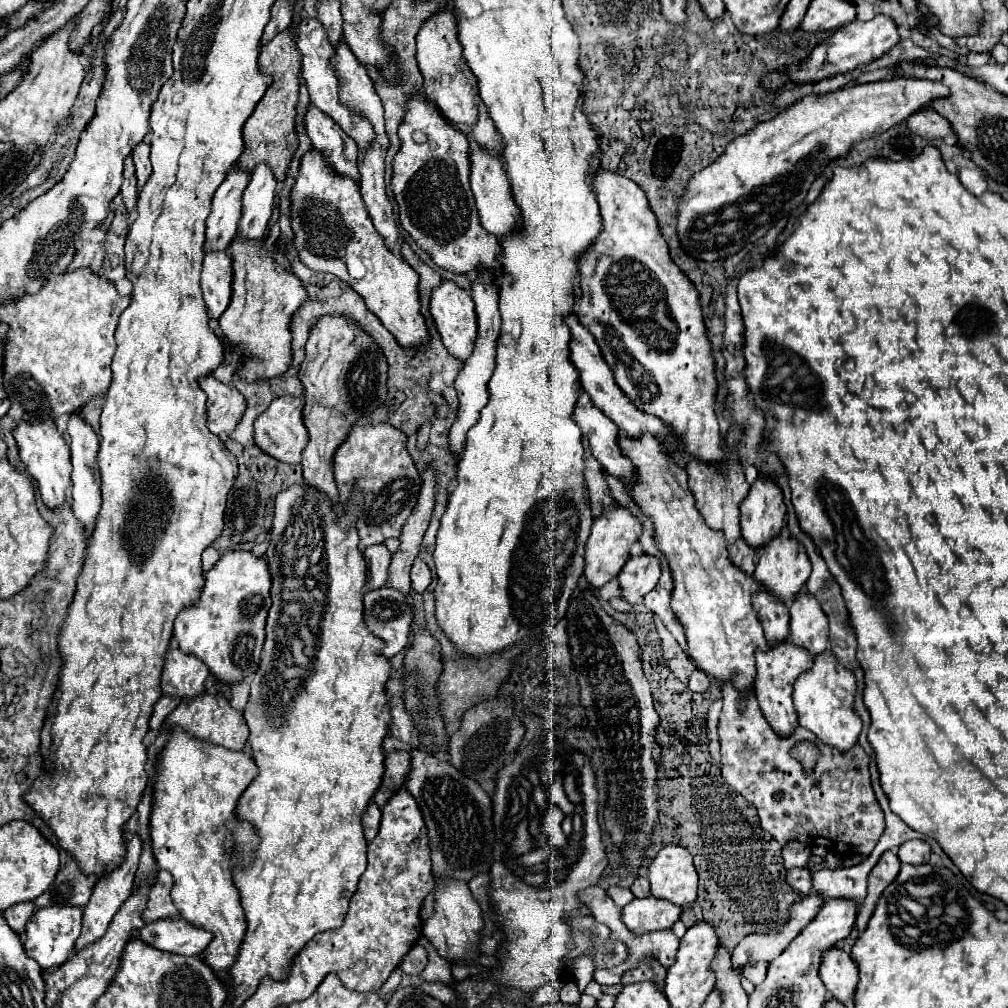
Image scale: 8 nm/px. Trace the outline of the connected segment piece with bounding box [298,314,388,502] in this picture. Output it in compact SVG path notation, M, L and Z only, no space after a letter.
M326 314L310 330L306 360L300 366L298 378L304 386L304 424L310 434L310 442L302 454L304 482L318 486L332 502L338 502L332 458L348 432L386 402L388 362L376 340L362 330L354 318L346 314Z

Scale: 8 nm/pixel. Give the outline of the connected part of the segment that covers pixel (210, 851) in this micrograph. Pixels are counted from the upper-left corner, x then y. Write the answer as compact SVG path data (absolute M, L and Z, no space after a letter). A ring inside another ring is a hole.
M174 730L156 770L154 808L150 816L156 864L174 878L172 902L180 910L180 916L214 936L204 948L202 960L222 982L228 982L230 968L238 958L240 942L246 934L246 918L240 906L240 892L234 886L232 868L252 864L260 844L252 824L236 818L236 806L244 790L258 776L258 768L246 752L204 744L182 730ZM228 832L234 836L232 856L226 856L224 848Z

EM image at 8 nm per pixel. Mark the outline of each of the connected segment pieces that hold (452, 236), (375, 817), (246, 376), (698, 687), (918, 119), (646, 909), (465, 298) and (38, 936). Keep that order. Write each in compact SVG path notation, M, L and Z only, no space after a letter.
M420 96L408 102L408 114L398 128L398 136L402 148L394 158L392 190L400 208L402 228L444 270L468 274L470 270L486 266L500 276L496 262L496 254L502 250L500 242L494 234L488 234L482 228L474 194L470 190L468 136L450 126L440 116L440 110Z
M370 802L368 808L366 808L366 812L364 812L364 816L362 816L364 834L366 834L366 840L368 840L368 842L372 842L372 840L376 838L376 834L378 834L378 826L380 826L380 818L382 818L380 808L378 808L374 802Z
M268 234L262 238L238 238L230 244L232 254L232 300L226 312L218 318L222 338L228 350L240 354L238 376L244 382L256 382L262 378L282 376L292 364L292 332L290 322L296 310L310 300L302 280L282 262L284 244L274 242L270 248L266 244Z
M696 670L692 676L690 676L690 682L688 682L690 690L692 692L708 692L710 690L710 676Z
M926 108L926 110L918 110L916 114L910 114L906 120L906 128L912 130L914 134L922 136L922 138L944 138L948 134L952 134L950 122L946 118L942 118L936 110Z
M654 896L634 898L630 904L622 908L622 922L630 932L638 936L654 930L672 928L678 916L680 916L680 906L668 900L656 900Z
M444 280L444 284L434 288L434 292L432 292L430 312L434 316L436 328L438 328L440 336L442 336L442 342L448 348L448 352L452 352L452 356L456 356L458 360L466 362L472 356L474 342L478 338L478 316L476 316L476 308L474 308L474 302L472 302L470 294L464 292L454 282Z
M80 906L40 908L28 920L24 948L30 954L30 958L34 958L42 966L42 970L48 970L52 966L60 966L70 958L74 942L80 936L80 928L82 928L82 908Z

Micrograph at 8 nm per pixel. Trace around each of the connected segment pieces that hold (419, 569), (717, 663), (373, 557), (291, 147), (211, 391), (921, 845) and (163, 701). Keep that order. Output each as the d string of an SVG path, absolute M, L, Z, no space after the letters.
M416 558L414 566L412 566L412 572L410 572L410 578L412 578L412 588L416 592L422 592L428 588L428 584L432 582L432 574L430 574L430 568L424 560Z
M620 432L620 446L632 458L640 480L640 486L636 484L630 488L630 494L636 498L642 512L652 518L658 548L670 562L674 578L672 610L686 628L690 660L696 668L702 668L720 680L734 676L738 690L752 688L754 652L766 646L762 626L750 600L752 592L758 590L758 584L732 562L724 532L710 530L704 524L688 488L686 470L664 454L660 442L648 432L642 434L642 440L628 438Z
M374 544L370 548L364 550L364 558L368 562L368 582L364 586L364 590L376 590L382 588L388 582L388 574L390 574L390 550L384 544Z
M284 30L268 44L260 48L260 70L270 74L274 80L266 90L264 98L258 102L256 110L244 124L244 144L246 150L240 158L244 158L244 166L252 172L252 168L264 160L270 162L278 182L284 182L286 170L294 152L298 150L298 134L296 134L296 104L298 104L298 90L300 90L300 74L302 74L302 54L296 46L298 34L294 30Z
M212 374L200 378L200 386L208 394L208 426L210 426L210 430L214 434L234 432L234 428L246 408L244 396L232 384L222 384Z
M908 840L900 846L898 858L908 864L924 864L930 856L930 844L924 840Z
M162 696L162 698L156 702L156 706L154 706L154 714L152 714L152 718L150 718L150 730L152 730L152 732L158 732L160 726L162 726L162 722L166 720L166 716L168 716L172 710L176 710L178 704L180 704L180 698Z

